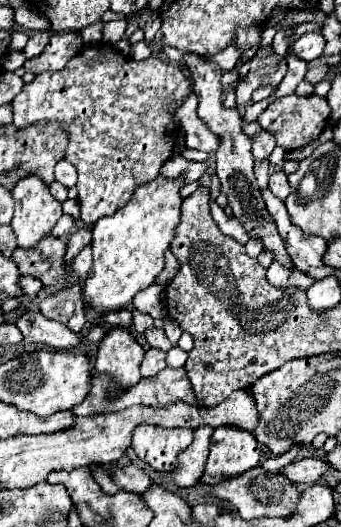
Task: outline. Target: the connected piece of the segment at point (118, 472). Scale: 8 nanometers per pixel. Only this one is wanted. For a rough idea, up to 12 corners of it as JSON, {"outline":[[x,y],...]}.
{"outline":[[100,464],[112,468],[114,484],[120,490],[142,494],[152,480],[146,470]]}

